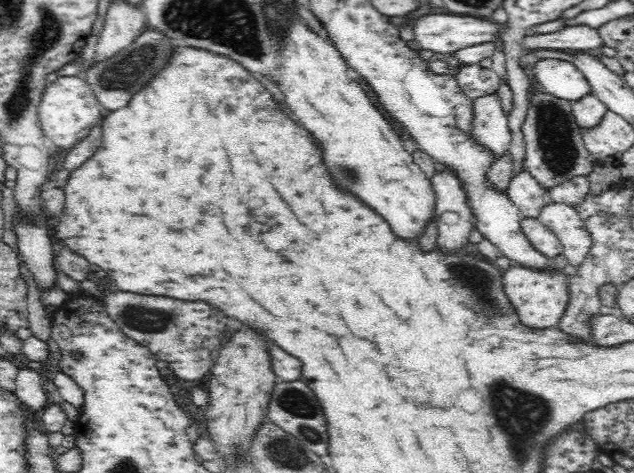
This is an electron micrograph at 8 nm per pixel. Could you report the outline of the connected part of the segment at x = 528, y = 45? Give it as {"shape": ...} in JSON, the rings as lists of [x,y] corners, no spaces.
{"shape":[[[575,25],[575,27],[567,27],[562,31],[557,31],[557,33],[545,35],[525,35],[522,41],[522,47],[526,53],[540,49],[585,50],[602,48],[603,46],[604,42],[598,31],[587,25]]]}

